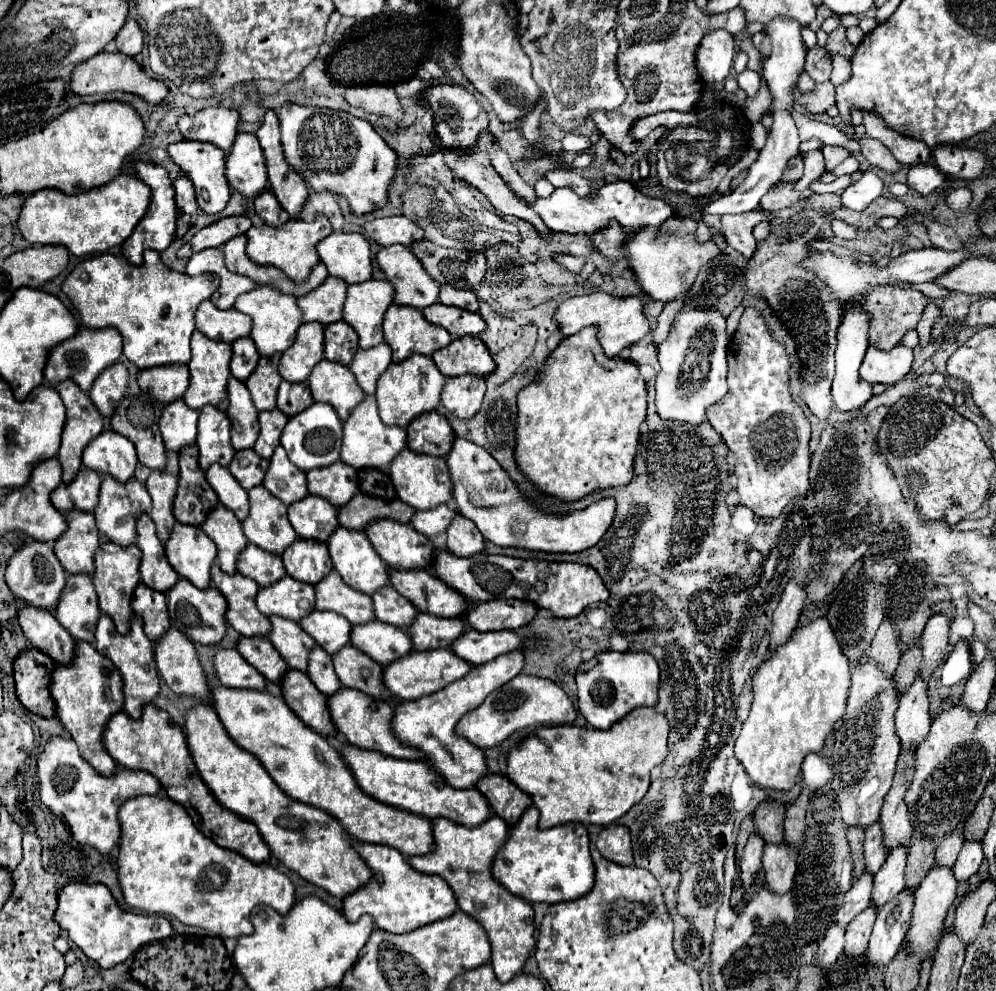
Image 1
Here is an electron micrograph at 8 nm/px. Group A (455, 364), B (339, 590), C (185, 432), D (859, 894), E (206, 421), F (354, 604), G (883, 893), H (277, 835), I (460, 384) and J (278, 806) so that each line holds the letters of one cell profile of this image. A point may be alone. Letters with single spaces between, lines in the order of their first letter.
A
B F
C
D
E
G
H J
I

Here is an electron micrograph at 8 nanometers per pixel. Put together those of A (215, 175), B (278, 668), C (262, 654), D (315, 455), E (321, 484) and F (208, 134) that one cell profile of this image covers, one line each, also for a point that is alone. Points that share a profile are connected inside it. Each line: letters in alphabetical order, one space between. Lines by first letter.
A
B C
D
E
F

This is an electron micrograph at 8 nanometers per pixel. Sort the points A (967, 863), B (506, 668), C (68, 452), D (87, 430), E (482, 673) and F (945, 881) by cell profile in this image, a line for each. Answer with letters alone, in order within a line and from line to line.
A
B E
C D
F

